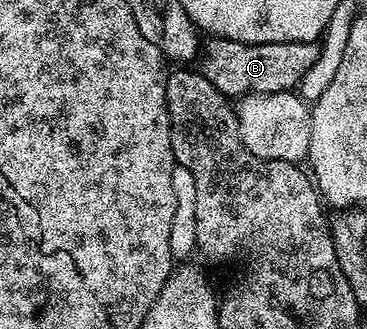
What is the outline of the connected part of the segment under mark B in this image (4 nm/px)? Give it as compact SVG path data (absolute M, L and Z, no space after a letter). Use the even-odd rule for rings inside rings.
M211 37L202 44L197 70L209 81L213 81L213 85L217 85L221 94L228 97L281 93L300 86L305 73L309 72L313 63L317 61L319 51L318 42L242 43Z

